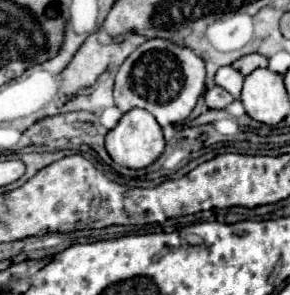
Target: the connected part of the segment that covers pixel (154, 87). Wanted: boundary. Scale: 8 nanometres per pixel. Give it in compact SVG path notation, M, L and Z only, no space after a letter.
M151 38L143 42L133 54L127 56L115 76L115 106L121 112L129 112L131 108L143 108L155 116L159 126L185 122L203 92L203 60L191 48L179 46L163 38Z

